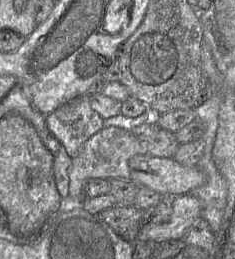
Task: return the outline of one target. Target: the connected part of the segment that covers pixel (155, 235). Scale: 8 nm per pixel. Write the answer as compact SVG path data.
M187 193L174 196L172 207L173 210L168 221L141 227L136 239L148 242L183 239L190 226L201 217L201 202L194 194Z

